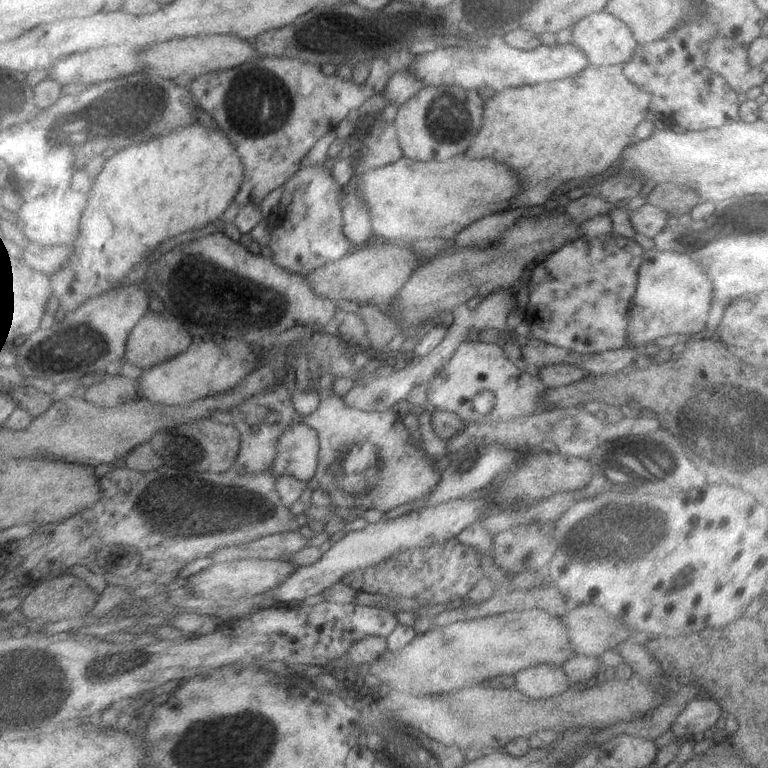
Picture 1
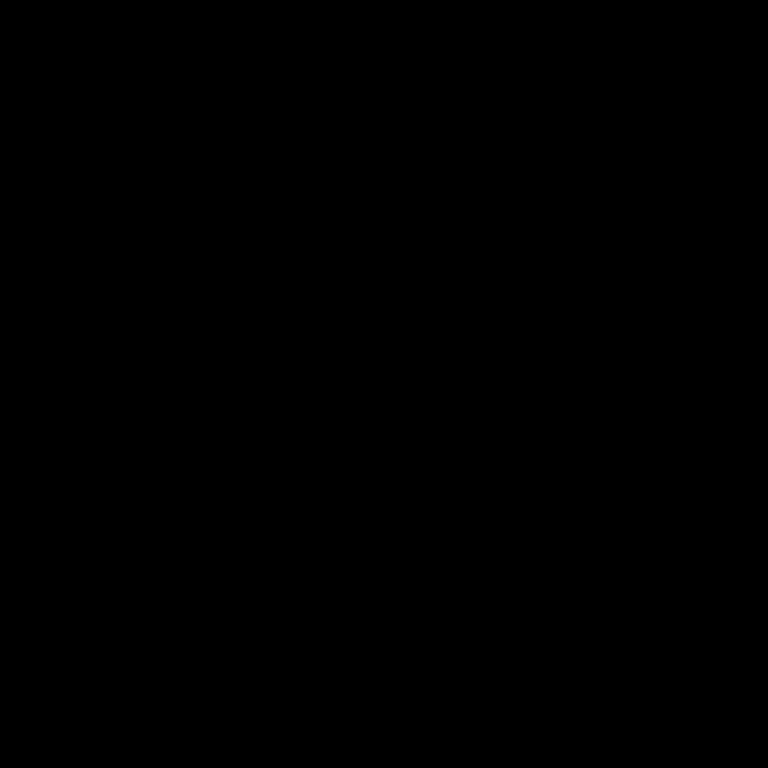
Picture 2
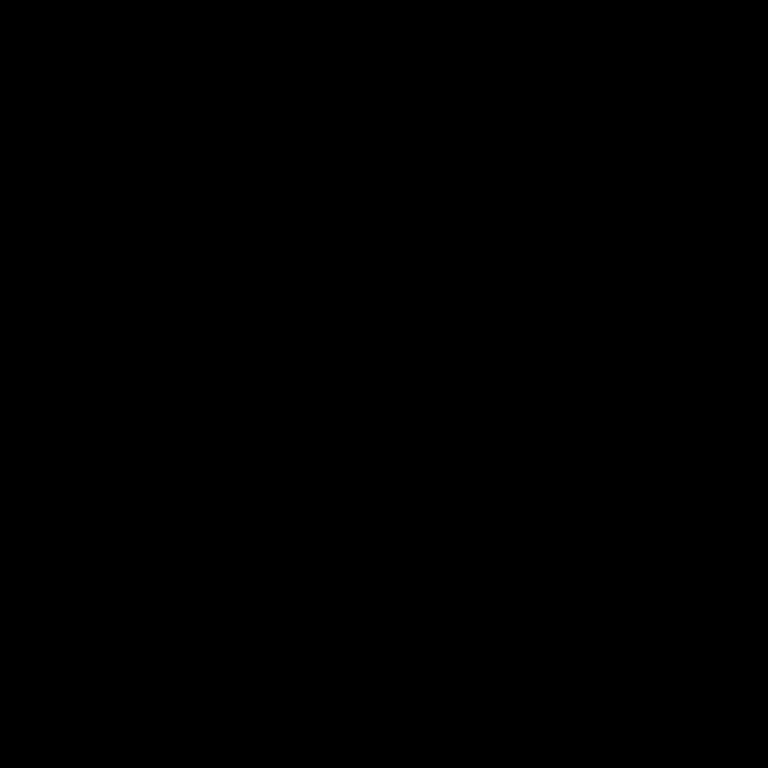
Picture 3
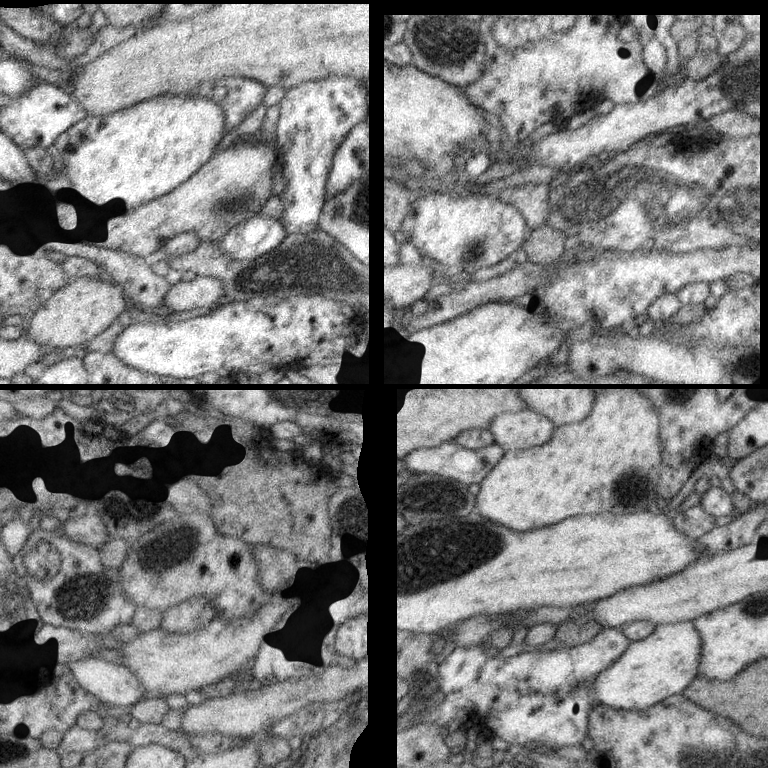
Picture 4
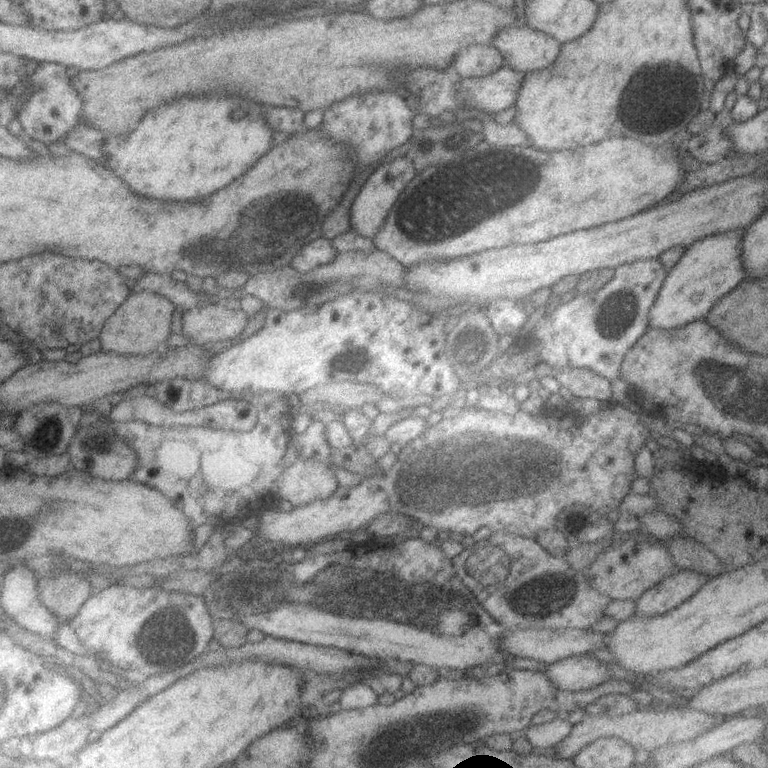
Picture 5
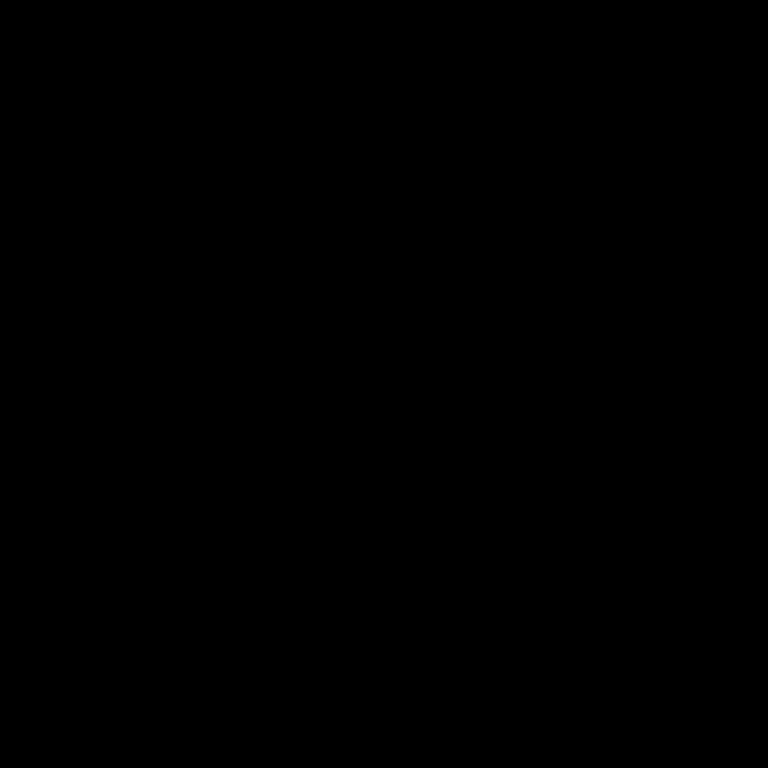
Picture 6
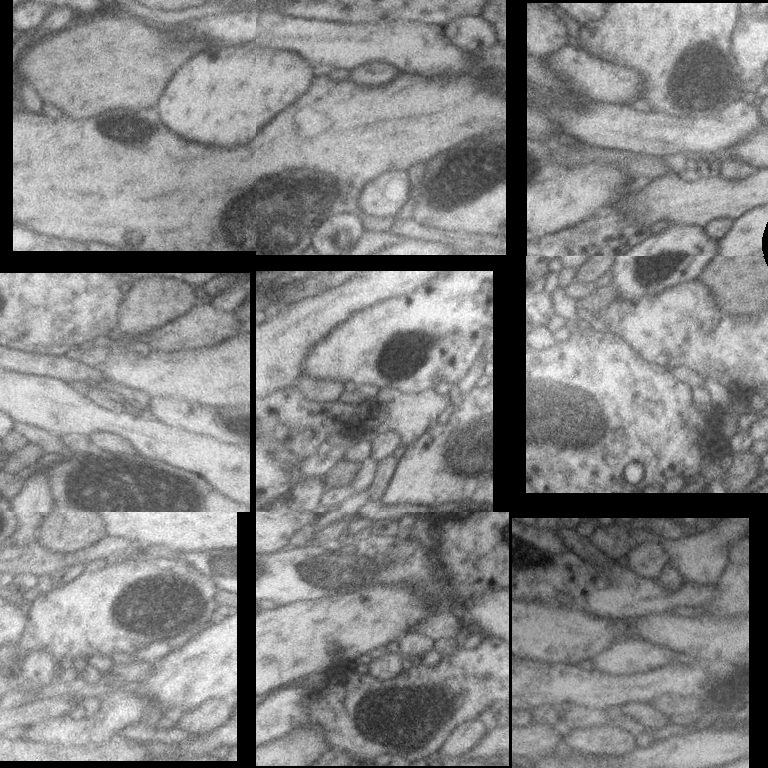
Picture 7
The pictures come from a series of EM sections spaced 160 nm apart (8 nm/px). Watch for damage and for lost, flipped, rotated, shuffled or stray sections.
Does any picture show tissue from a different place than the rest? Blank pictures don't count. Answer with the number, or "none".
none

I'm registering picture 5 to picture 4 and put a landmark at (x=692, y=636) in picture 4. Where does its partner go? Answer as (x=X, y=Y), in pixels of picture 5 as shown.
(x=720, y=254)

